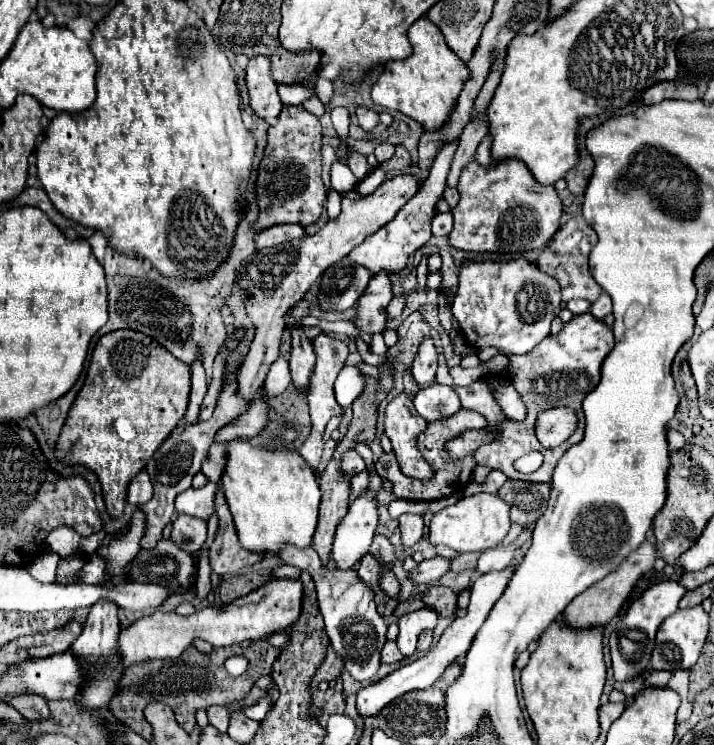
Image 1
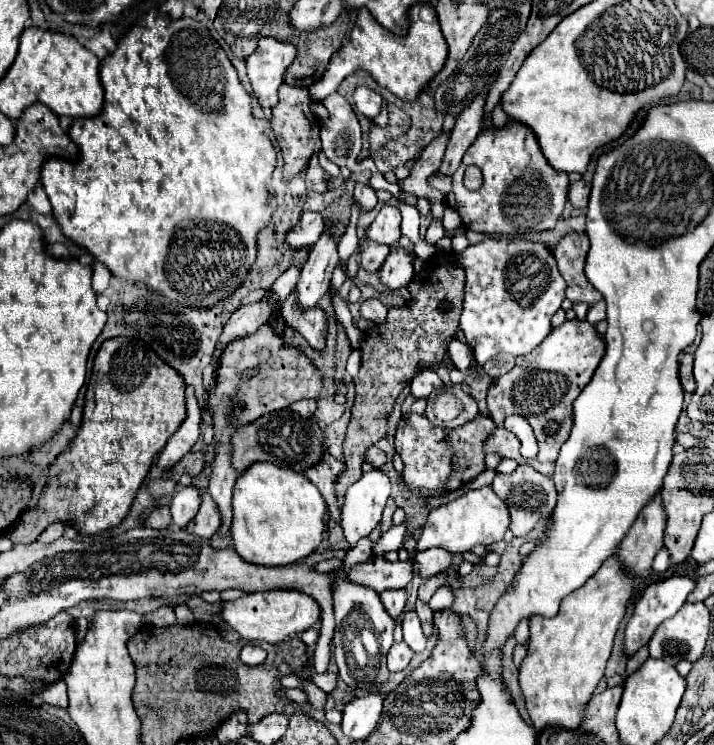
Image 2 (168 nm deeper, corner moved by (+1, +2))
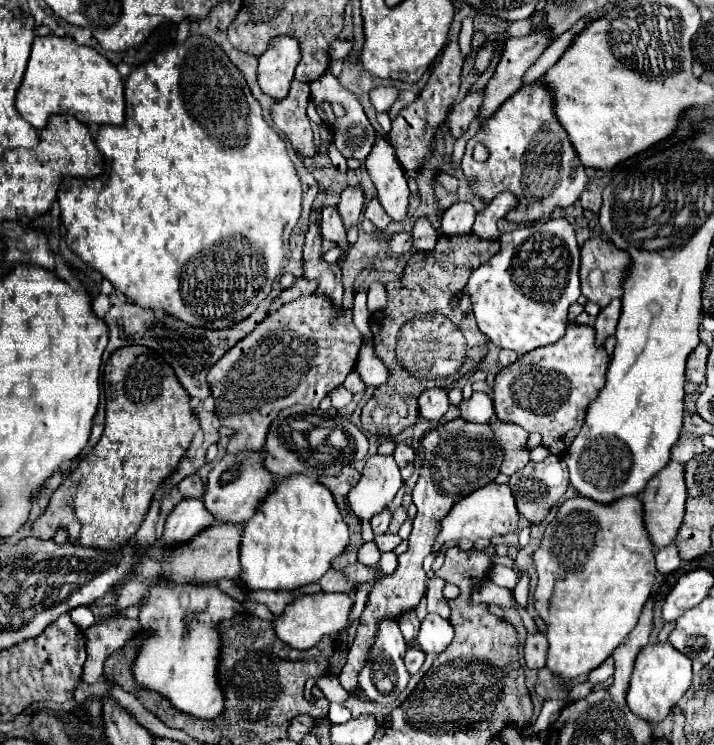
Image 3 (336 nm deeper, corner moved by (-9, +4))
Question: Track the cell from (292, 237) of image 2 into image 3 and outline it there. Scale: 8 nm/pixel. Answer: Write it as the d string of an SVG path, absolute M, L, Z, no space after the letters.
M324 208L322 220L320 220L320 232L324 240L332 240L342 249L342 255L338 259L338 264L342 264L346 260L346 254L349 250L347 242L347 232L344 228L344 222L340 220L338 208Z

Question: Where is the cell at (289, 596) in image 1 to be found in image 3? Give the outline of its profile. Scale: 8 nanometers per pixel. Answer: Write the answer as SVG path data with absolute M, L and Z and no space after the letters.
M330 592L306 594L306 596L300 596L290 606L286 606L284 614L278 616L276 622L272 622L272 624L274 624L274 630L282 642L286 642L292 648L306 650L306 648L316 646L322 636L334 636L334 634L342 632L350 622L352 606L354 606L354 600L348 594L338 594L338 592L334 592L334 594L330 594Z

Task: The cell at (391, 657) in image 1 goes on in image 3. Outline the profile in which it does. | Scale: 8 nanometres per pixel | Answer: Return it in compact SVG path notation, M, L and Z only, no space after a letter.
M408 648L406 656L404 656L404 664L406 664L408 672L416 674L422 668L422 662L424 662L424 652L418 648Z

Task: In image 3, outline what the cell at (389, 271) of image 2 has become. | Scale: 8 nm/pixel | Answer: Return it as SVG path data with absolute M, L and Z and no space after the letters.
M420 216L418 218L412 234L414 234L414 248L416 250L422 250L422 252L432 250L434 244L436 244L436 240L438 240L436 230L432 228L432 224L430 224L430 220L426 216Z

